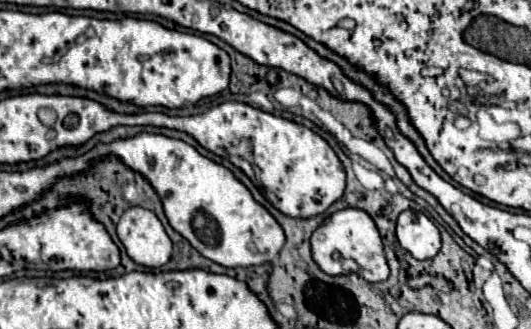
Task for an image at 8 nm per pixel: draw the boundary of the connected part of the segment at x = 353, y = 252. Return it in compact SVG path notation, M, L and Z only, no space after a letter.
M341 209L333 213L317 231L313 233L313 259L329 275L357 273L369 283L381 283L389 277L389 265L383 251L383 241L373 219L361 209Z

